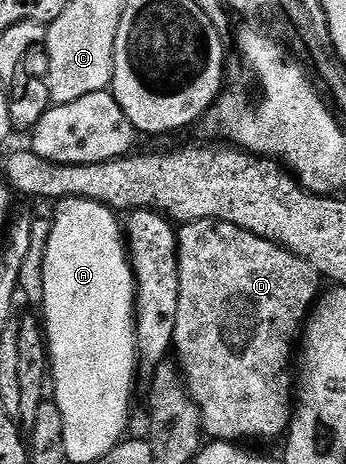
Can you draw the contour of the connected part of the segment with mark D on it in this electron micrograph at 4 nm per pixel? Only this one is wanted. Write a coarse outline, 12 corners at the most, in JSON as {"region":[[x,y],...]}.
{"region":[[204,219],[176,234],[172,350],[213,441],[284,436],[317,272]]}

